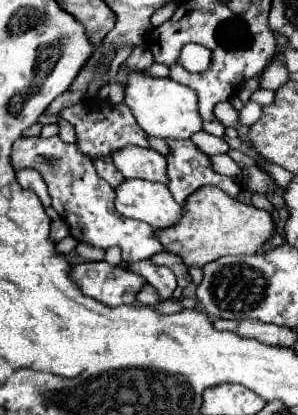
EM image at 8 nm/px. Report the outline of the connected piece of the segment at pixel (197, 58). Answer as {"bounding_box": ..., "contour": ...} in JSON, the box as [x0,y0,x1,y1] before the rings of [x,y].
{"bounding_box":[178,43,212,73],"contour":[[[188,43],[188,45],[182,47],[178,63],[180,63],[184,69],[192,71],[192,73],[202,73],[202,71],[206,71],[206,69],[210,67],[210,63],[212,63],[212,53],[210,53],[206,47],[202,47],[202,45]]]}

